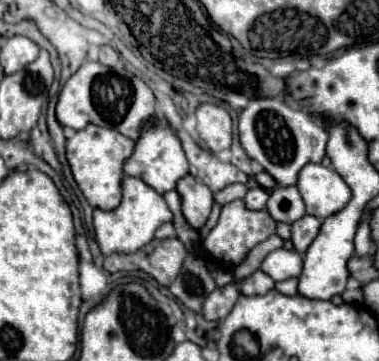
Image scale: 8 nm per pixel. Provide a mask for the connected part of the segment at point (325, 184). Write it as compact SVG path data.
M308 163L298 173L298 191L306 213L318 219L334 215L350 201L350 189L344 179L320 163Z

